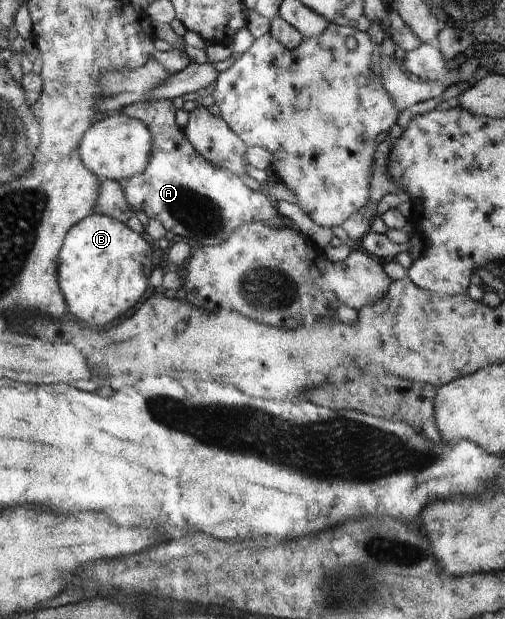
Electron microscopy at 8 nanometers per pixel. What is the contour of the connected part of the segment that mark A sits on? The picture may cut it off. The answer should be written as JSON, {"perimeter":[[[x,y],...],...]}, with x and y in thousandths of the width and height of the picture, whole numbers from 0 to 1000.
{"perimeter":[[[341,160],[277,163],[244,173],[242,183],[283,197],[305,225],[291,275],[242,294],[251,326],[267,342],[283,339],[297,354],[319,359],[329,373],[345,375],[350,386],[370,388],[384,397],[438,394],[481,362],[517,359],[537,368],[562,363],[525,310],[489,302],[467,281],[410,262],[378,236],[366,210],[347,195]]]}

